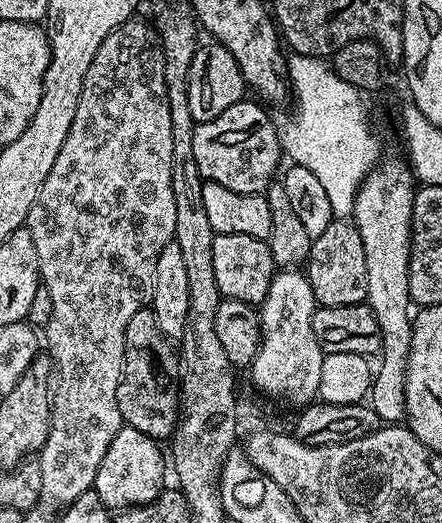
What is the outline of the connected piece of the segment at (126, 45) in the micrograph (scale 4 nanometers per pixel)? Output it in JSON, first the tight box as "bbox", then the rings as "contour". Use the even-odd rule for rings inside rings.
{"bbox":[24,19,175,507],"contour":[[[130,19],[124,21],[115,31],[111,31],[111,35],[107,35],[107,39],[103,39],[103,47],[99,47],[99,51],[95,51],[95,59],[91,59],[91,68],[87,70],[87,79],[83,79],[83,91],[79,95],[79,107],[75,107],[75,119],[71,122],[71,131],[67,131],[67,140],[63,142],[63,148],[59,151],[59,156],[55,159],[55,167],[51,167],[51,175],[47,175],[47,179],[43,179],[43,187],[39,187],[39,195],[35,199],[35,203],[31,203],[31,211],[27,215],[24,228],[31,231],[31,239],[35,239],[35,255],[39,255],[39,271],[41,272],[41,284],[47,291],[51,291],[51,323],[47,323],[43,330],[43,341],[49,344],[49,357],[57,364],[57,385],[55,381],[55,396],[52,398],[53,414],[51,415],[51,423],[49,424],[49,434],[47,435],[47,443],[43,443],[43,447],[39,451],[39,460],[42,465],[42,491],[44,500],[47,502],[54,501],[58,507],[69,505],[75,499],[79,499],[79,495],[90,492],[95,483],[95,475],[99,471],[99,463],[103,463],[103,455],[107,455],[107,447],[111,447],[111,439],[115,439],[115,435],[123,427],[121,420],[121,412],[119,411],[119,403],[117,402],[117,392],[119,391],[119,383],[121,382],[121,366],[125,364],[125,336],[127,335],[127,323],[131,323],[131,315],[135,315],[135,311],[142,308],[146,303],[152,302],[153,292],[155,291],[155,263],[159,263],[159,251],[161,247],[173,240],[173,232],[175,231],[175,191],[171,187],[171,159],[173,152],[171,151],[171,107],[167,97],[167,83],[165,82],[165,52],[161,50],[161,39],[157,35],[157,30],[152,24],[149,25],[145,21],[137,21],[138,19]]]}

